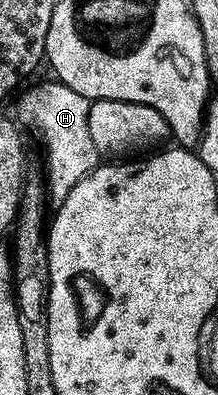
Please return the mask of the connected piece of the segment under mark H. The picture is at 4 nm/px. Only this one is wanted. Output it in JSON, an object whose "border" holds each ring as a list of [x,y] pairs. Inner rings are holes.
{"border":[[[50,81],[33,87],[24,96],[23,114],[35,125],[35,130],[39,133],[40,140],[43,141],[43,162],[47,165],[47,170],[45,169],[47,197],[50,205],[58,208],[65,200],[65,196],[69,196],[69,192],[73,192],[73,188],[77,188],[77,184],[81,184],[85,175],[91,174],[95,171],[96,166],[100,165],[101,155],[94,147],[93,139],[89,134],[89,114],[93,103],[92,99],[81,96],[81,92],[73,92],[73,88],[69,88],[63,82]]]}

